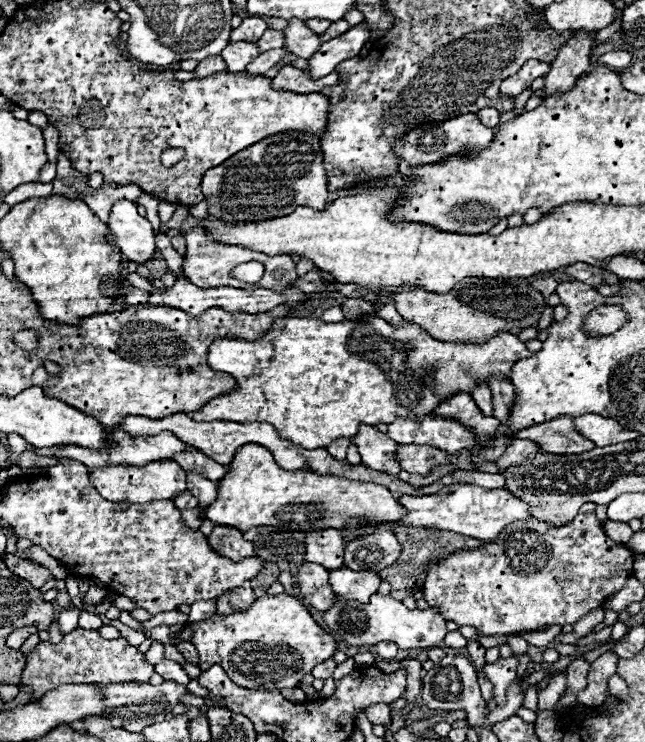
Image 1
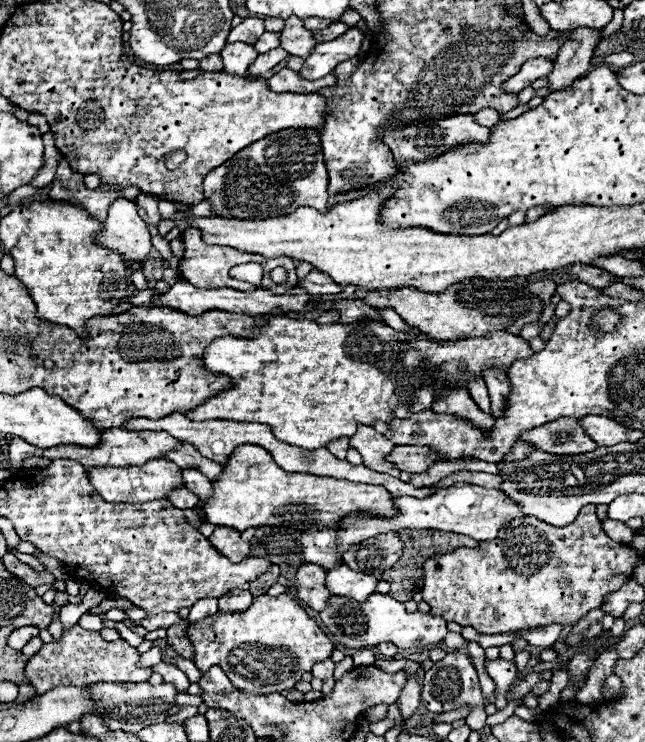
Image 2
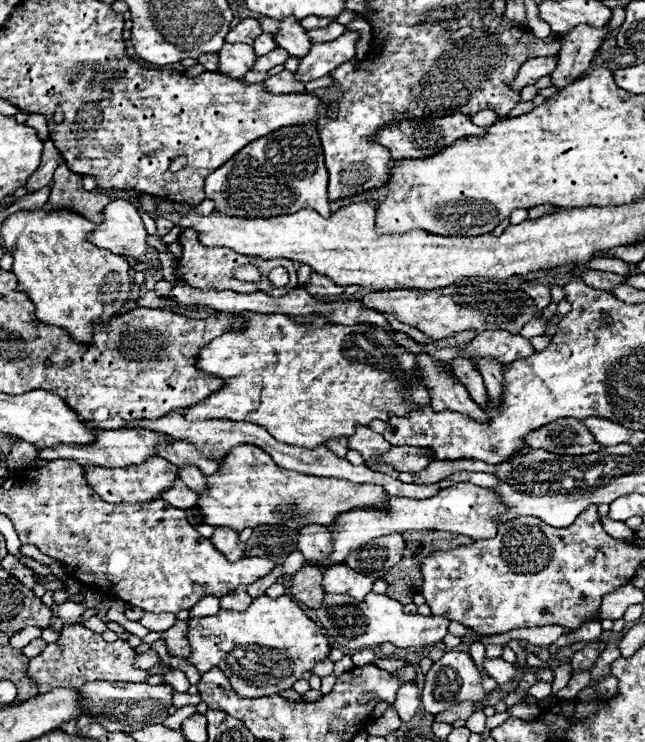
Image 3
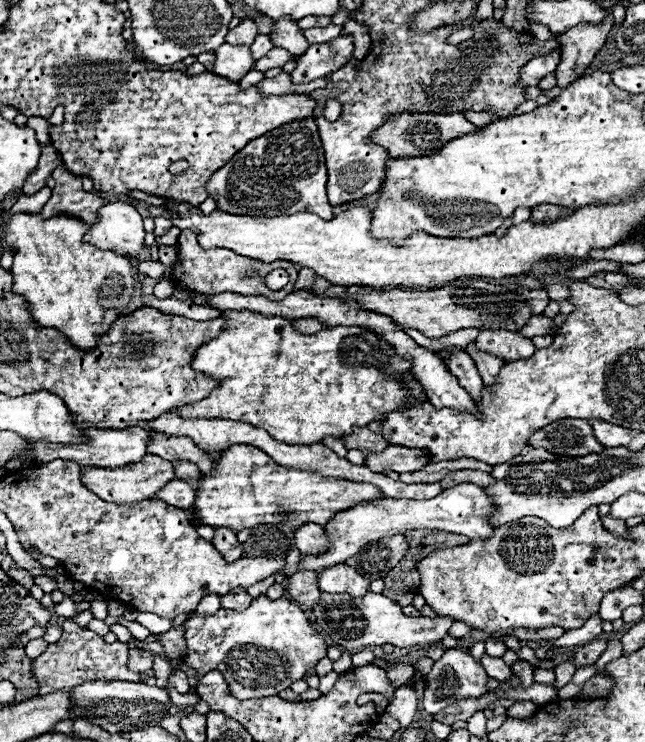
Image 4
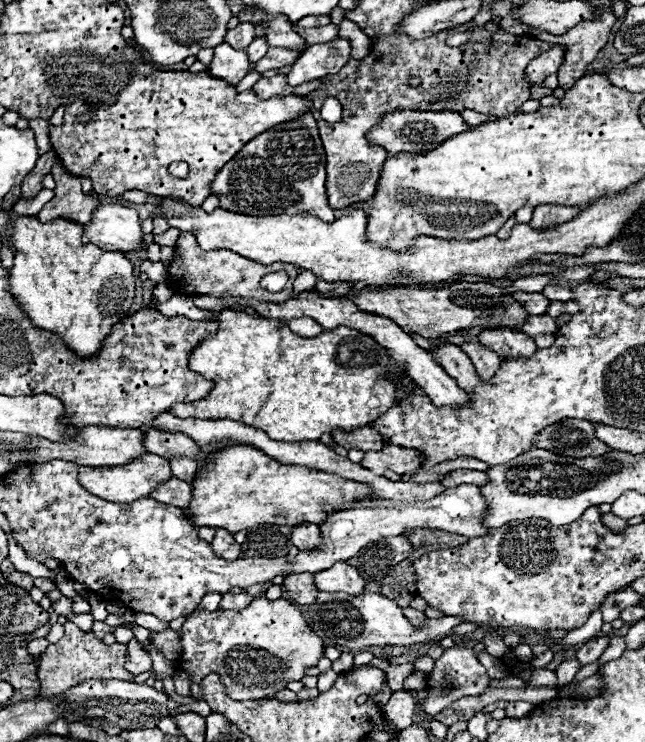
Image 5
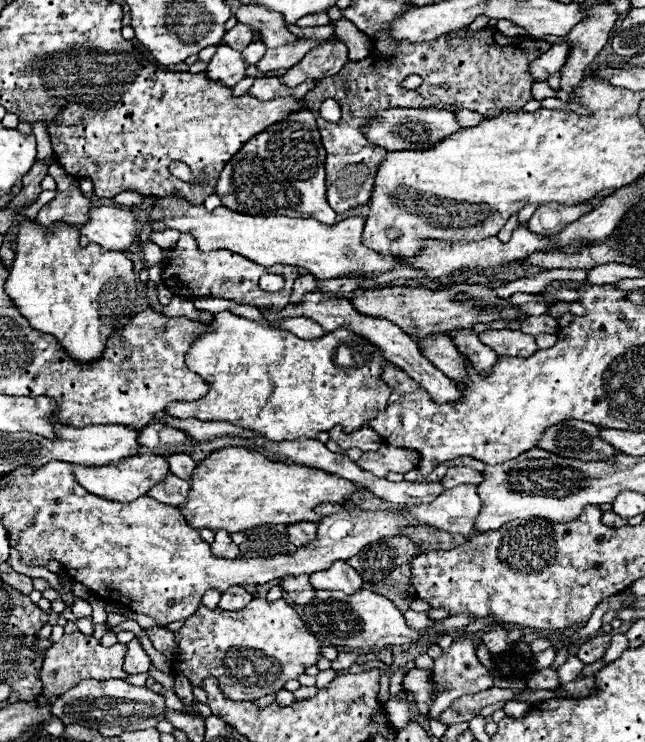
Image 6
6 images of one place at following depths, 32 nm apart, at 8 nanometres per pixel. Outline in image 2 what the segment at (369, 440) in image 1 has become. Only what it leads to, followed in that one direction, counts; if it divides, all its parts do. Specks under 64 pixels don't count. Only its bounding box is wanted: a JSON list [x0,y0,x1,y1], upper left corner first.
[350,426,400,478]

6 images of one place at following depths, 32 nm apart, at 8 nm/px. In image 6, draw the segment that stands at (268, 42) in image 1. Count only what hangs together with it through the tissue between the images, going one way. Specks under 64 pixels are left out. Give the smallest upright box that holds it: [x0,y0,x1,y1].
[242,40,266,66]

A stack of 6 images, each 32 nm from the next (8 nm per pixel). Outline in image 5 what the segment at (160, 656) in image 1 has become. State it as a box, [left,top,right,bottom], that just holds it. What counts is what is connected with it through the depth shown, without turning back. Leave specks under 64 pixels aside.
[126,640,152,674]

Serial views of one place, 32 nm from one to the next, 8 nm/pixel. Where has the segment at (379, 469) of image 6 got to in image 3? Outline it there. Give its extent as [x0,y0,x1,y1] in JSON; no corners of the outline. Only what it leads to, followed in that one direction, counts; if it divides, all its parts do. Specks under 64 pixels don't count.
[380,446,436,472]

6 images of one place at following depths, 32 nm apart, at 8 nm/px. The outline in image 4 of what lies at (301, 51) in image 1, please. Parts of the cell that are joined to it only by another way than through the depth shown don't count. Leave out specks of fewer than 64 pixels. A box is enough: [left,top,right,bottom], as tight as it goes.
[270,18,310,56]

